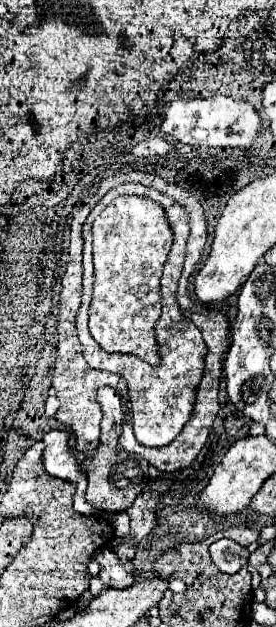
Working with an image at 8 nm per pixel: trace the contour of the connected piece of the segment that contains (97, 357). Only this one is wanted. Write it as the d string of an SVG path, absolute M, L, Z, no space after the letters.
M125 183L113 191L109 191L89 213L87 223L83 225L83 275L91 275L93 269L93 259L91 259L91 223L93 219L117 197L117 195L137 195L137 197L149 197L153 201L157 201L167 219L169 219L169 227L173 231L173 247L167 255L167 261L163 265L163 275L161 275L161 301L163 301L163 311L161 317L157 319L155 325L156 337L159 346L159 365L149 365L145 361L141 361L135 355L115 355L115 353L105 353L95 339L91 339L89 327L87 327L87 319L85 319L85 295L83 295L83 305L79 307L77 313L77 331L79 331L79 341L83 347L83 355L87 359L87 363L93 369L101 369L101 371L109 371L109 373L119 373L129 387L129 397L131 397L131 417L133 417L133 431L135 431L135 439L145 445L145 447L163 447L169 445L183 429L183 425L187 423L187 419L191 417L193 411L193 403L195 403L195 389L203 377L203 357L205 357L205 343L201 339L201 331L183 317L183 313L177 307L175 301L175 293L177 293L177 281L181 275L181 267L183 267L183 259L185 259L185 241L189 235L189 217L185 213L185 209L175 203L173 199L169 199L167 195L145 187L141 183Z

